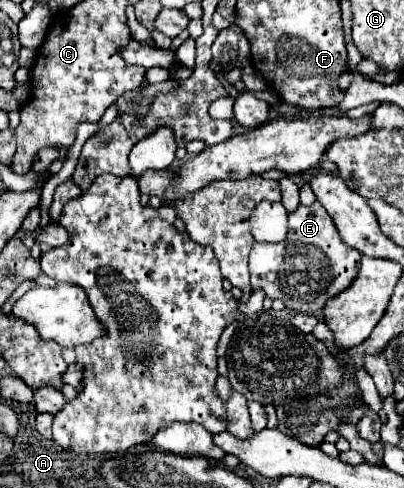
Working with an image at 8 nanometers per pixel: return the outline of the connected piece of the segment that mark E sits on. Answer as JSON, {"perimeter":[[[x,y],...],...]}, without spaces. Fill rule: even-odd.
{"perimeter":[[[315,202],[311,206],[299,206],[289,214],[289,236],[281,244],[257,242],[249,256],[251,286],[263,288],[273,300],[283,300],[293,312],[319,312],[331,296],[351,286],[361,264],[361,254],[345,246],[327,210]],[[303,258],[303,264],[297,260]],[[303,268],[305,272],[301,272]]]}

